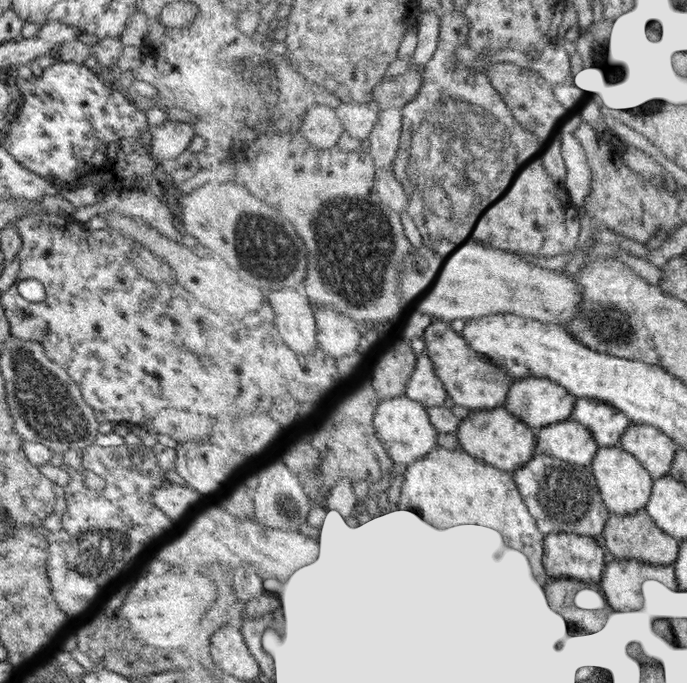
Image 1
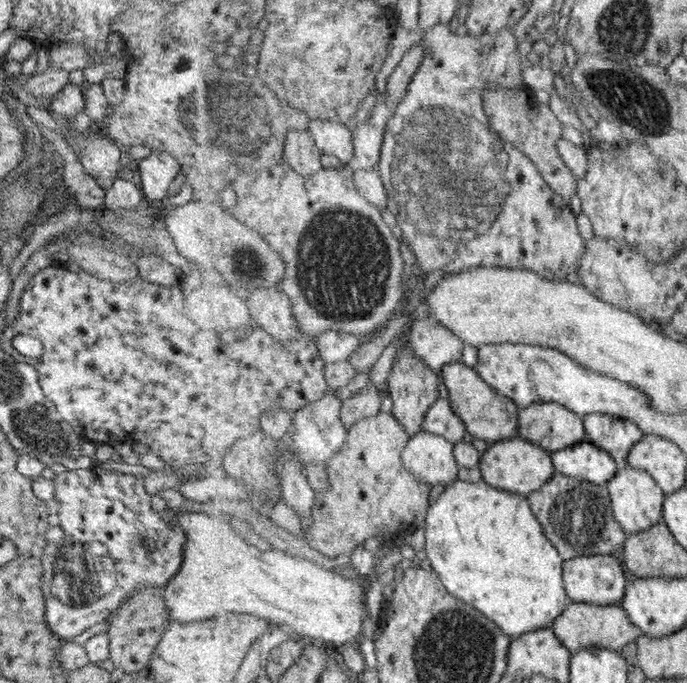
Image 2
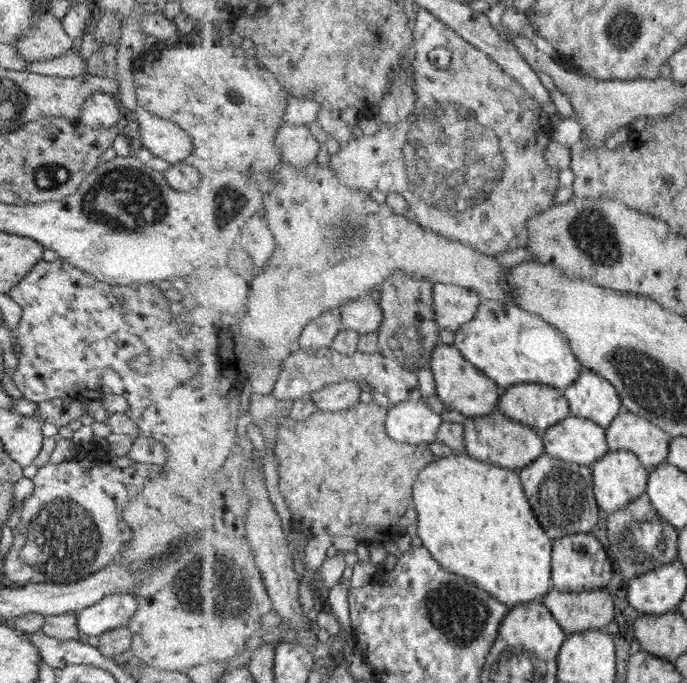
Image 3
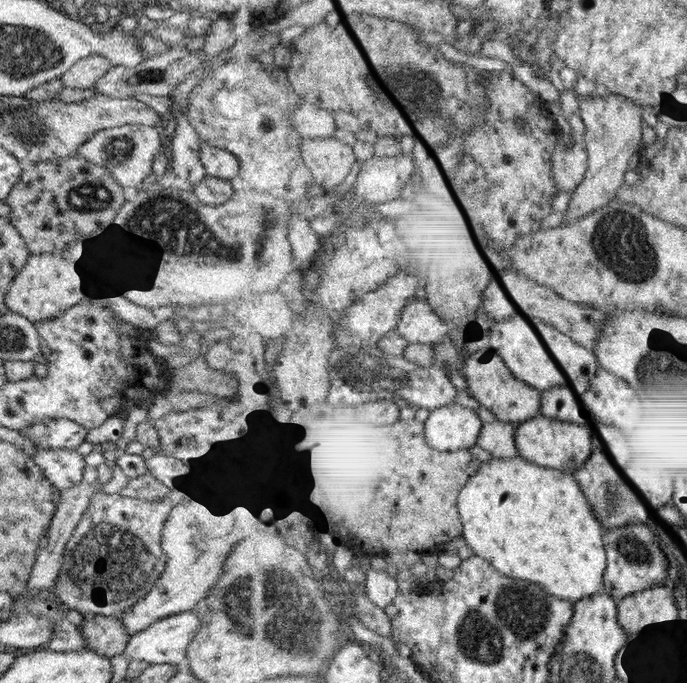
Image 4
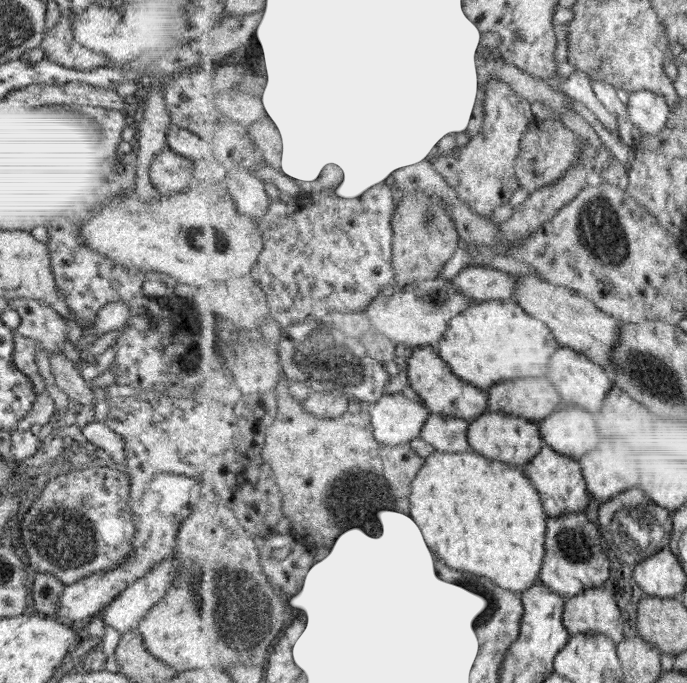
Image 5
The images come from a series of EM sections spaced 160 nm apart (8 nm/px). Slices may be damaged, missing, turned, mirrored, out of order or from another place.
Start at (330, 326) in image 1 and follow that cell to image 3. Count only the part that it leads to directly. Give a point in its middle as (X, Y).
(364, 314)

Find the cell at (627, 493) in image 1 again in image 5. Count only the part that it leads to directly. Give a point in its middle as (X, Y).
(613, 468)

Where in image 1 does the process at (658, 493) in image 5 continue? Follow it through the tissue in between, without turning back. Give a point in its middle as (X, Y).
(673, 506)

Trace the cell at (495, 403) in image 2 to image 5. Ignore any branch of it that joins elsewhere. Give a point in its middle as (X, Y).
(445, 394)

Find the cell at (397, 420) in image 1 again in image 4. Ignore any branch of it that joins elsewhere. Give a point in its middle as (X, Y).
(454, 427)

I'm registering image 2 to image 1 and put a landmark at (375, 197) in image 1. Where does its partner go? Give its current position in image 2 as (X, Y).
(365, 213)

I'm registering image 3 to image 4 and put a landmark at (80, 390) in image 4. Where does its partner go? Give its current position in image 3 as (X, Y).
(39, 363)

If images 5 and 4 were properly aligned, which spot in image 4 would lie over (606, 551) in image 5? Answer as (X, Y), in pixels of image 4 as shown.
(663, 549)

